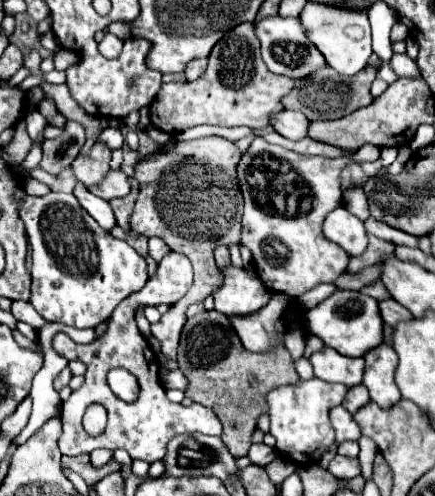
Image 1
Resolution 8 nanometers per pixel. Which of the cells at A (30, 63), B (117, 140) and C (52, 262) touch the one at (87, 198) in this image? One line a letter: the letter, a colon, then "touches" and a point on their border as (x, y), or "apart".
A: apart
B: apart
C: touches (89, 213)

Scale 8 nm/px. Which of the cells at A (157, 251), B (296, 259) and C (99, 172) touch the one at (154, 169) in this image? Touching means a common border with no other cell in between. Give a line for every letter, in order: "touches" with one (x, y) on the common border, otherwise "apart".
A: touches (163, 240)
B: touches (243, 197)
C: apart

